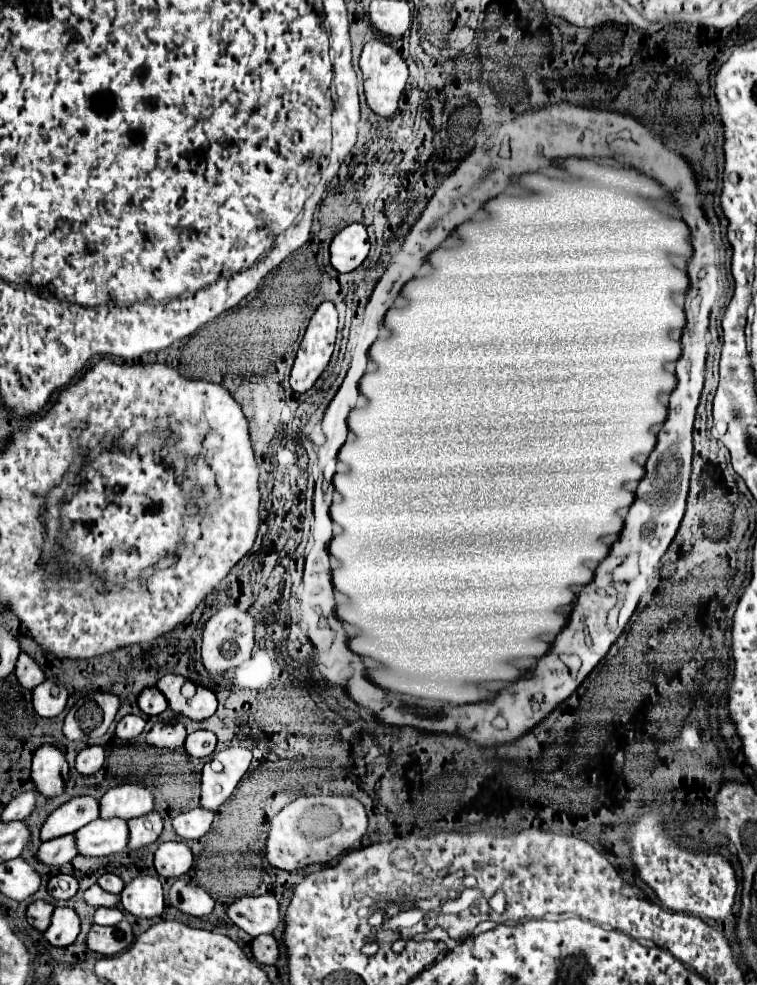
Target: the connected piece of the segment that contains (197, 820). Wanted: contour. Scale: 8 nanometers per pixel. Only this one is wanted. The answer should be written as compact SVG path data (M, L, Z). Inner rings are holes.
M196 807L192 811L186 811L174 817L172 825L182 839L200 839L202 835L208 833L212 821L214 821L214 811Z

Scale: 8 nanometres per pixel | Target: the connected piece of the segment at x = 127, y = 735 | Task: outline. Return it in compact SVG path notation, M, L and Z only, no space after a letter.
M126 715L118 721L116 725L116 735L124 741L130 741L134 737L138 737L142 731L144 731L144 719L138 717L138 715Z

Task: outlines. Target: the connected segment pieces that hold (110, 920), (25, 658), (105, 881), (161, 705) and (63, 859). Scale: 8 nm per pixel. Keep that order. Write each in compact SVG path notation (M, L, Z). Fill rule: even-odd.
M98 907L96 913L94 913L94 923L96 925L116 925L124 919L122 911L116 909L116 907Z
M20 653L16 663L16 677L24 689L34 689L44 681L44 671L28 653Z
M114 873L102 875L102 877L98 879L98 885L100 885L104 891L108 891L108 893L120 893L120 891L124 889L124 881L122 881L118 875L114 875Z
M152 685L138 695L138 705L146 715L160 715L168 707L168 701L164 701L164 695L160 693L160 689Z
M64 835L64 837L56 837L52 841L44 841L36 855L46 865L64 865L64 863L72 861L78 855L74 835Z

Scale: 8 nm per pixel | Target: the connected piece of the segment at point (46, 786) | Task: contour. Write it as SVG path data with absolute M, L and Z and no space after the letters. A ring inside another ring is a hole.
M42 745L32 759L32 781L46 797L56 797L68 783L68 761L56 745Z

